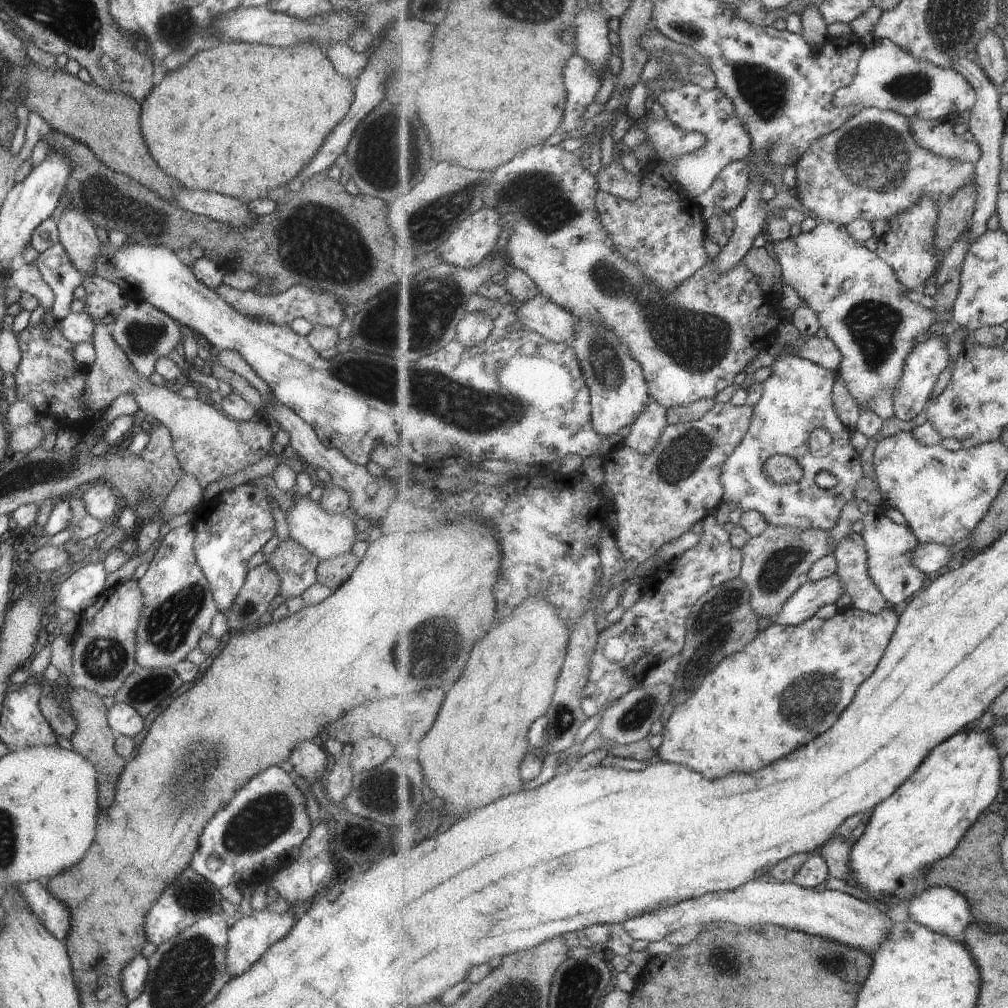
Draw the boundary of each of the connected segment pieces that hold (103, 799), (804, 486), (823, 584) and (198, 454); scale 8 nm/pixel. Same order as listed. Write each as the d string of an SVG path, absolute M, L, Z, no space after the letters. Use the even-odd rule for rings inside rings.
M72 687L69 691L69 706L73 710L73 720L76 722L75 730L69 738L72 750L84 756L97 773L98 806L104 811L113 802L118 776L123 770L126 760L121 758L114 749L114 739L117 735L109 728L106 721L106 709L102 698L94 692L81 687Z
M798 354L795 356L786 355L776 360L772 368L771 376L763 382L763 394L753 406L754 415L752 424L744 441L737 447L735 453L725 463L721 482L724 486L724 497L721 504L727 504L730 510L741 508L746 510L757 510L768 525L774 527L793 527L800 531L809 529L821 529L830 531L831 527L837 524L843 513L844 506L851 502L856 494L858 484L863 478L863 466L859 453L851 446L851 431L843 426L843 422L837 416L834 402L834 385L836 372L817 364L809 359L804 359ZM817 428L824 428L830 433L832 443L828 448L813 451L809 446L811 432ZM773 456L792 456L801 463L804 468L804 479L795 484L780 485L773 482L765 473L765 461ZM819 472L831 473L839 482L837 486L827 490L819 488L815 482L815 476Z
M836 573L826 579L806 582L790 598L781 613L771 619L769 624L798 625L813 618L821 608L837 604L846 594L841 577Z
M94 320L91 344L96 357L93 364L87 366L82 391L88 406L84 411L84 417L95 419L120 394L130 394L142 416L149 415L170 430L172 447L179 466L184 474L192 474L198 480L203 491L207 484L259 462L271 448L275 447L267 420L232 419L221 412L213 402L184 399L177 392L155 386L148 378L142 377L117 346L113 337L107 334L105 325L99 321Z

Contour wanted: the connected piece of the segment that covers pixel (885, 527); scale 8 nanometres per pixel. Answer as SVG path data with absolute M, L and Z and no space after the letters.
M872 508L864 515L863 524L864 530L861 533L867 545L868 569L873 582L891 606L899 606L909 598L912 599L928 578L928 574L921 572L912 560L920 540L908 525L896 524L885 514L876 514Z

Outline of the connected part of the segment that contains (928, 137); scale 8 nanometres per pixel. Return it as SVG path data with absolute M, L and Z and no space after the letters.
M908 118L914 141L933 154L973 163L981 158L982 150L975 140L967 142L962 136L953 134L951 119Z

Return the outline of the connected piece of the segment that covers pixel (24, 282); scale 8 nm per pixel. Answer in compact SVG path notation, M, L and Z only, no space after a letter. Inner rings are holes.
M34 264L22 265L8 274L11 284L21 293L27 293L37 299L45 312L49 311L54 301L53 291L45 284Z

